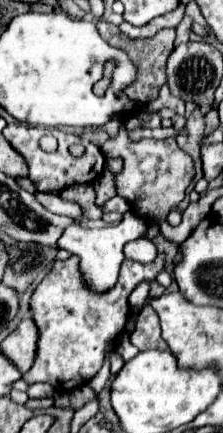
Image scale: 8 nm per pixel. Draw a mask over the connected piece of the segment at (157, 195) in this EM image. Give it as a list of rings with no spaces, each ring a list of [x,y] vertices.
[[[120,128],[118,136],[108,138],[100,148],[106,156],[124,160],[122,172],[114,176],[116,194],[126,198],[130,202],[130,210],[148,222],[146,238],[152,240],[158,234],[158,218],[164,220],[168,212],[184,200],[186,188],[194,178],[192,158],[178,148],[174,138],[132,142],[126,134],[126,128]]]

